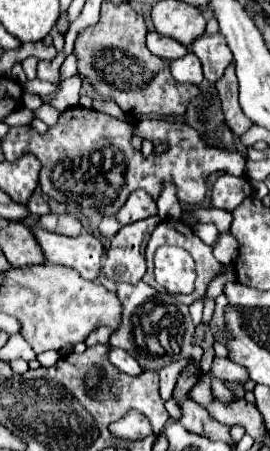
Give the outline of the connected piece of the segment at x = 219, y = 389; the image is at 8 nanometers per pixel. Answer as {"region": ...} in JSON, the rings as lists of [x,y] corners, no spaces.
{"region":[[[213,378],[212,390],[214,396],[223,403],[230,403],[235,399],[235,394],[219,379]]]}

